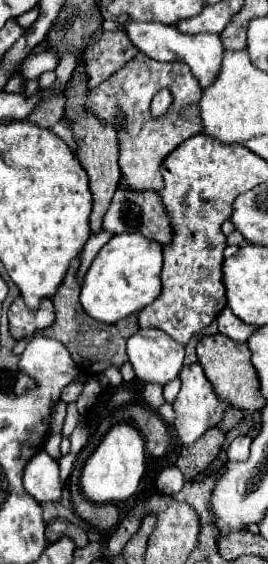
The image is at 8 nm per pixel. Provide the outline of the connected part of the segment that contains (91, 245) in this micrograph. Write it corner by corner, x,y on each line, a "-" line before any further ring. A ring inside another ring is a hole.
102,231
100,235
92,235
92,237
86,241
86,245
84,245
82,253
80,253
80,269
78,269
78,273
76,273
76,281
78,281
78,285
82,283
82,277
84,277
84,273
88,271
92,259
94,259
96,253
108,243
110,237
112,237
112,235
108,235
106,231

